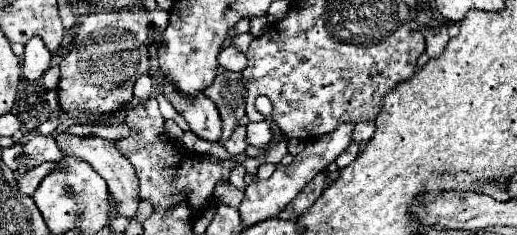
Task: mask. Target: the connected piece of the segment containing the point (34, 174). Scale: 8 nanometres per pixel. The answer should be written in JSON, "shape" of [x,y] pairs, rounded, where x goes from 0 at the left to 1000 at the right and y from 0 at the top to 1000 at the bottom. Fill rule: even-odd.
{"shape":[[[83,689],[72,715],[56,723],[44,757],[37,757],[37,809],[44,826],[60,834],[68,817],[68,800],[75,800],[75,783],[83,774],[83,749],[91,749],[91,732],[99,732],[99,723],[106,732],[106,715],[118,715],[118,698],[110,698],[110,689]]]}

